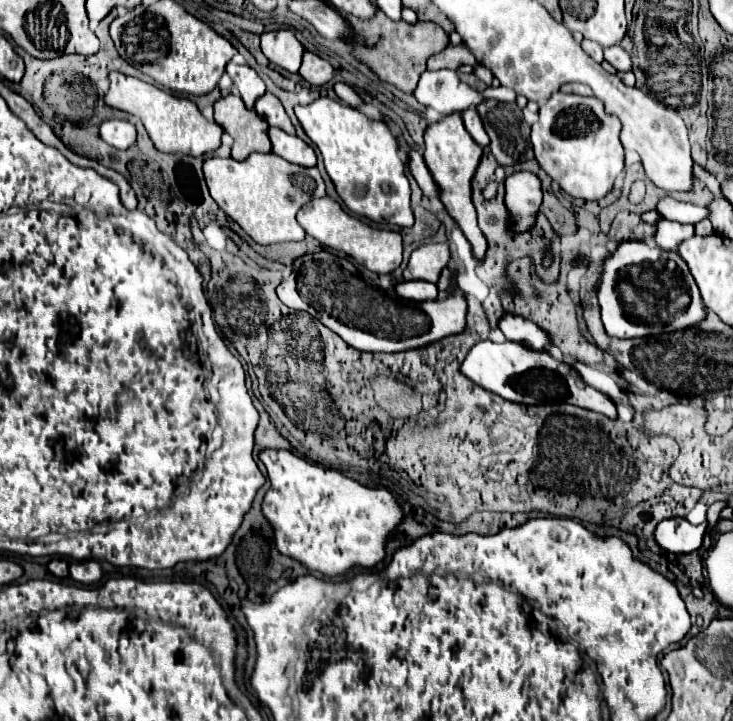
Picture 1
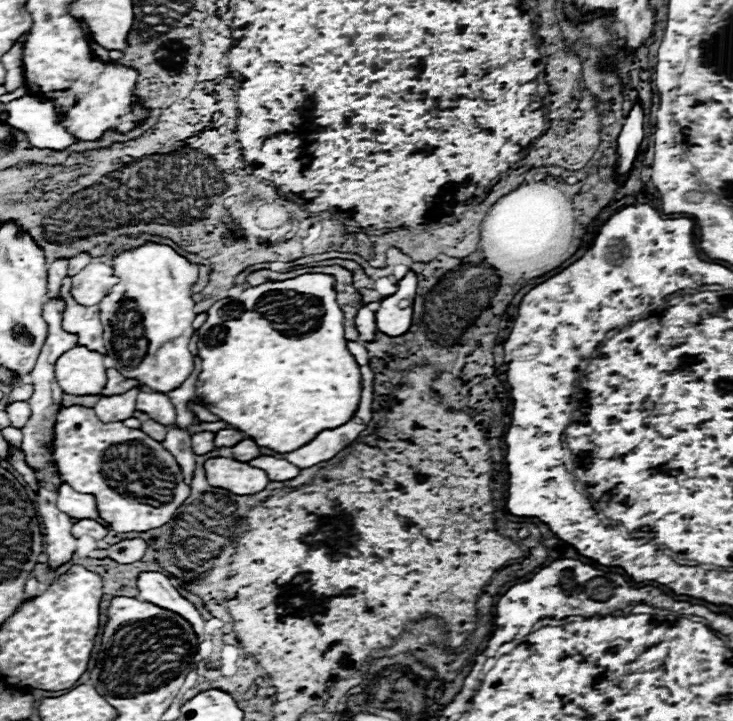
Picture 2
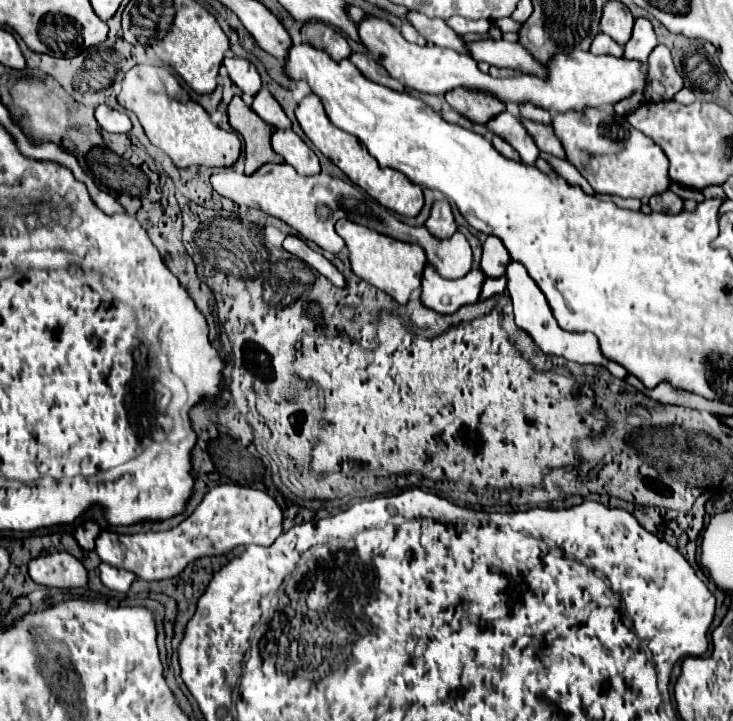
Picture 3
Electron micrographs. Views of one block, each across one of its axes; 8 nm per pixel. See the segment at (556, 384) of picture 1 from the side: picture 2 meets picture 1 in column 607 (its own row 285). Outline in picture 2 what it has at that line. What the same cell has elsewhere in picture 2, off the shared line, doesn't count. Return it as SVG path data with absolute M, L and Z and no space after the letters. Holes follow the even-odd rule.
M406 272L406 276L396 284L396 292L382 298L376 310L376 328L388 336L400 336L408 332L412 324L412 302L416 296L416 276Z

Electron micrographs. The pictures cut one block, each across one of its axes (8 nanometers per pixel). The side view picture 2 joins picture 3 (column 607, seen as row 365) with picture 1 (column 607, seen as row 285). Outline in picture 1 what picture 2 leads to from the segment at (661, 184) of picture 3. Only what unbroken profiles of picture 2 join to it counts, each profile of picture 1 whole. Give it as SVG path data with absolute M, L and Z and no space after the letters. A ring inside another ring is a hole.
M554 92L544 106L540 118L532 126L532 146L540 168L560 184L560 188L582 200L600 200L624 168L624 150L620 144L620 122L604 112L604 104L590 96Z

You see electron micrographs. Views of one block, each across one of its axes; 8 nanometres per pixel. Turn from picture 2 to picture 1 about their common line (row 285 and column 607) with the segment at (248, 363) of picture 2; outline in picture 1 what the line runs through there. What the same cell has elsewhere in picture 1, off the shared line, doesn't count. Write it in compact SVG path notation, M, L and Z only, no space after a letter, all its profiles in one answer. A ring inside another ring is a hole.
M636 240L618 244L606 260L598 300L606 334L619 339L648 336L652 330L684 330L704 318L704 304L686 262L674 252L664 252L658 246Z

